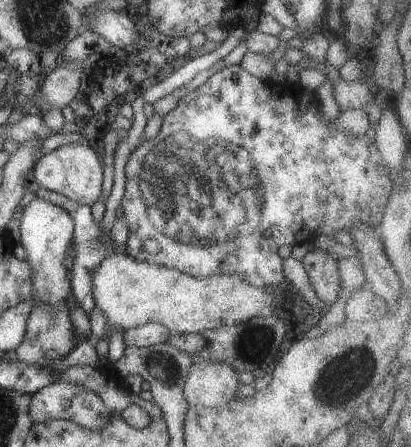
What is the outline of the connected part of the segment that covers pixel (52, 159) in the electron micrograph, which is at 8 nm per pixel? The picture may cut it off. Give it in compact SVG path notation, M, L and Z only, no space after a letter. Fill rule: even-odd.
M87 142L66 144L48 152L33 166L34 178L40 187L63 195L82 205L93 206L100 200L103 185L103 167L94 149Z

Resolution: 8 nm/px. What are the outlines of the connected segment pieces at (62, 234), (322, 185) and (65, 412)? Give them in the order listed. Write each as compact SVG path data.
M41 195L35 196L27 203L21 218L20 239L26 250L26 259L32 266L32 288L34 288L34 302L44 302L56 306L60 302L67 302L70 294L71 281L68 280L67 268L62 262L66 250L71 246L74 224L70 214L60 206L44 200Z
M241 64L225 67L223 70L204 79L204 84L189 92L180 104L165 115L156 137L146 139L130 154L126 162L126 193L122 200L124 217L128 224L127 254L136 260L147 261L163 266L176 268L179 272L186 272L190 276L203 278L210 274L240 274L248 284L254 286L274 286L284 280L283 262L279 256L280 247L283 245L303 246L312 243L319 235L334 238L338 231L350 232L358 222L368 224L374 230L383 218L388 196L394 187L394 176L390 170L382 166L382 156L378 152L376 144L370 138L362 138L329 123L323 119L320 111L320 102L317 92L305 88L300 84L280 84L272 81L262 80L246 72Z
M52 382L49 386L30 395L28 414L30 414L33 425L50 419L67 419L84 428L90 428L90 430L100 430L110 420L110 410L106 408L106 404L102 402L98 394L94 394L92 390L88 390L80 384L72 386L68 382Z

